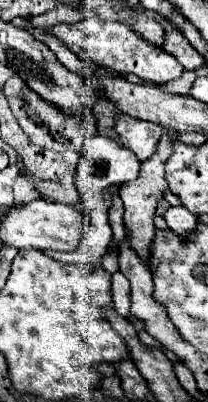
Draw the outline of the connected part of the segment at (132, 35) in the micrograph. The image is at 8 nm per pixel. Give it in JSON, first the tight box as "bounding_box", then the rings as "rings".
{"bounding_box":[48,17,184,85],"rings":[[[86,17],[80,23],[70,23],[70,25],[60,23],[54,29],[50,29],[48,33],[58,37],[72,53],[82,55],[82,59],[94,59],[96,63],[106,65],[114,71],[124,73],[124,75],[134,73],[146,83],[158,83],[160,85],[160,83],[176,81],[184,73],[184,67],[180,65],[180,61],[174,55],[170,55],[162,47],[150,45],[136,31],[128,29],[128,25],[120,25],[120,23],[112,23],[112,21],[100,21],[96,17]]]}

